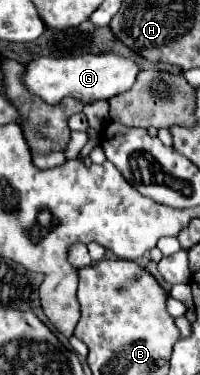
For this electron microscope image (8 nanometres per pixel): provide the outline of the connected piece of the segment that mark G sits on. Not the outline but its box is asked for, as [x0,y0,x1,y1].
[21,54,139,104]

